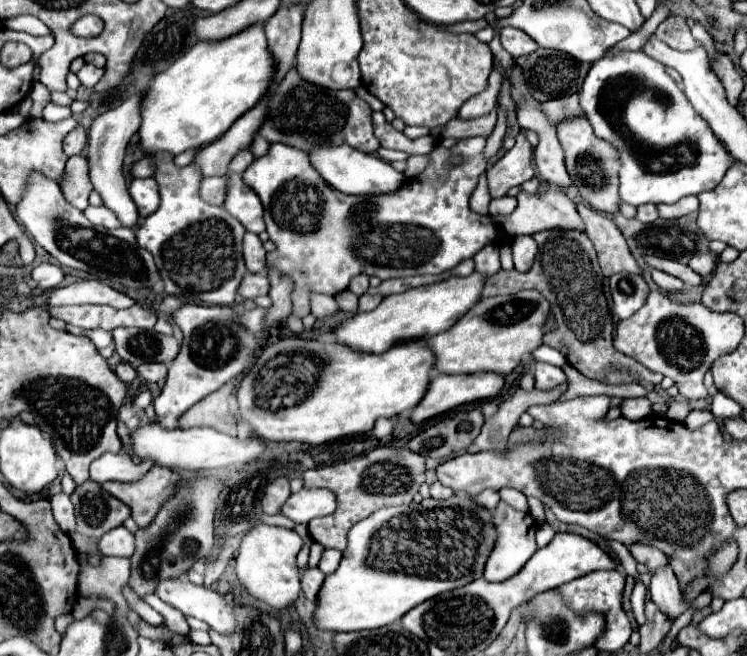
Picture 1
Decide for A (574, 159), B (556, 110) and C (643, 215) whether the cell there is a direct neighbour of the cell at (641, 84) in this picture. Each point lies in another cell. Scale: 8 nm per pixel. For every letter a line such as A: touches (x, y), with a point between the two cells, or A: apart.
A: touches (615, 153)
B: touches (580, 104)
C: touches (646, 203)

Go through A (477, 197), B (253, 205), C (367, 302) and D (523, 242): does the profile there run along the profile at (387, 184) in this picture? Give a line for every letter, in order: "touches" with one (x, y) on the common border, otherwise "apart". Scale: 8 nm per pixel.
A: apart
B: apart
C: apart
D: apart

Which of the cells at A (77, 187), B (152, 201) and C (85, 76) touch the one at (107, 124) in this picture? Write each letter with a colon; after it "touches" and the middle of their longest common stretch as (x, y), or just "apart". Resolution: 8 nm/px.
A: touches (89, 170)
B: touches (134, 202)
C: apart

